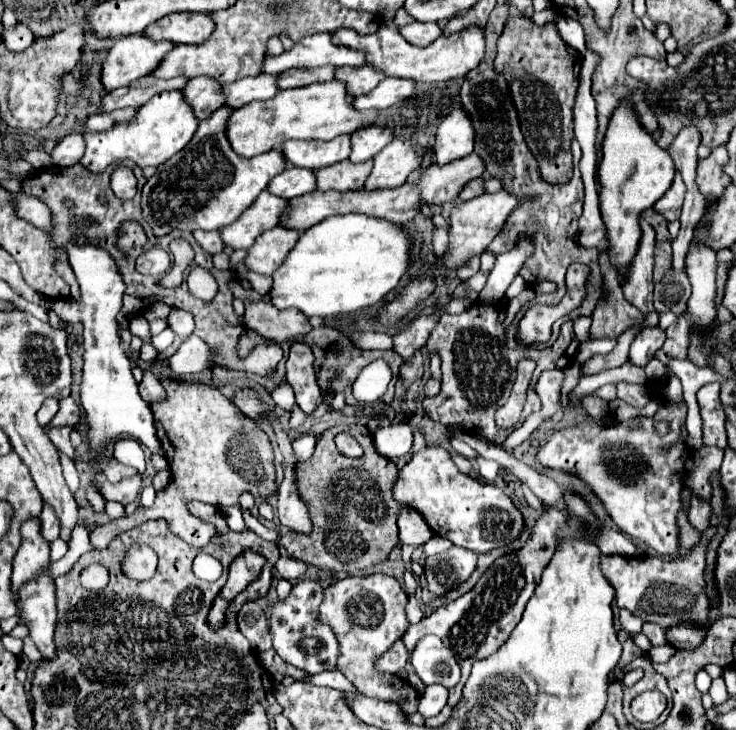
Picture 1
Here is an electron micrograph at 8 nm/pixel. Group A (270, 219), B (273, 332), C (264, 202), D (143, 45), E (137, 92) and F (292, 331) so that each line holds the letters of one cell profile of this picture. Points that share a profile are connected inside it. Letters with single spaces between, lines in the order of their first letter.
A C
B F
D
E

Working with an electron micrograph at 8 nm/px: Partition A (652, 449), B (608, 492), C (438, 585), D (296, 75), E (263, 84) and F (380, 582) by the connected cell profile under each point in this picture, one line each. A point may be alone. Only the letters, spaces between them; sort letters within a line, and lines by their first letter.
A B
C
D
E
F

